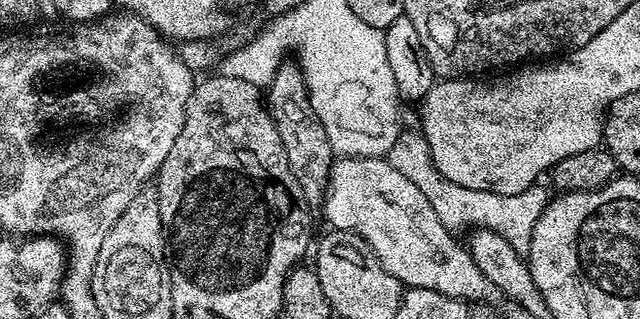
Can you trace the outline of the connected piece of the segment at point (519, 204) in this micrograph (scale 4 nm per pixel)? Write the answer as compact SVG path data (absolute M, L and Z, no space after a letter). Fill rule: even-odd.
M416 130L401 131L398 141L394 142L386 159L398 174L418 187L433 207L434 214L438 215L449 231L487 229L509 240L511 246L519 250L528 248L537 218L550 199L550 192L547 192L542 184L532 185L522 194L504 195L467 189L466 186L450 181L450 178L443 177L442 172L434 166L434 160L430 157L429 143L426 142L423 133Z

